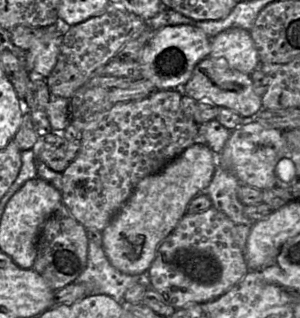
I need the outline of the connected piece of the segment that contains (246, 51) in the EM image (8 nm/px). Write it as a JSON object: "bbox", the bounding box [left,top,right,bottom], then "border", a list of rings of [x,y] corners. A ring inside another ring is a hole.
{"bbox":[209,27,261,76],"border":[[[236,27],[211,38],[209,56],[225,59],[231,68],[249,76],[261,63],[250,31]]]}

